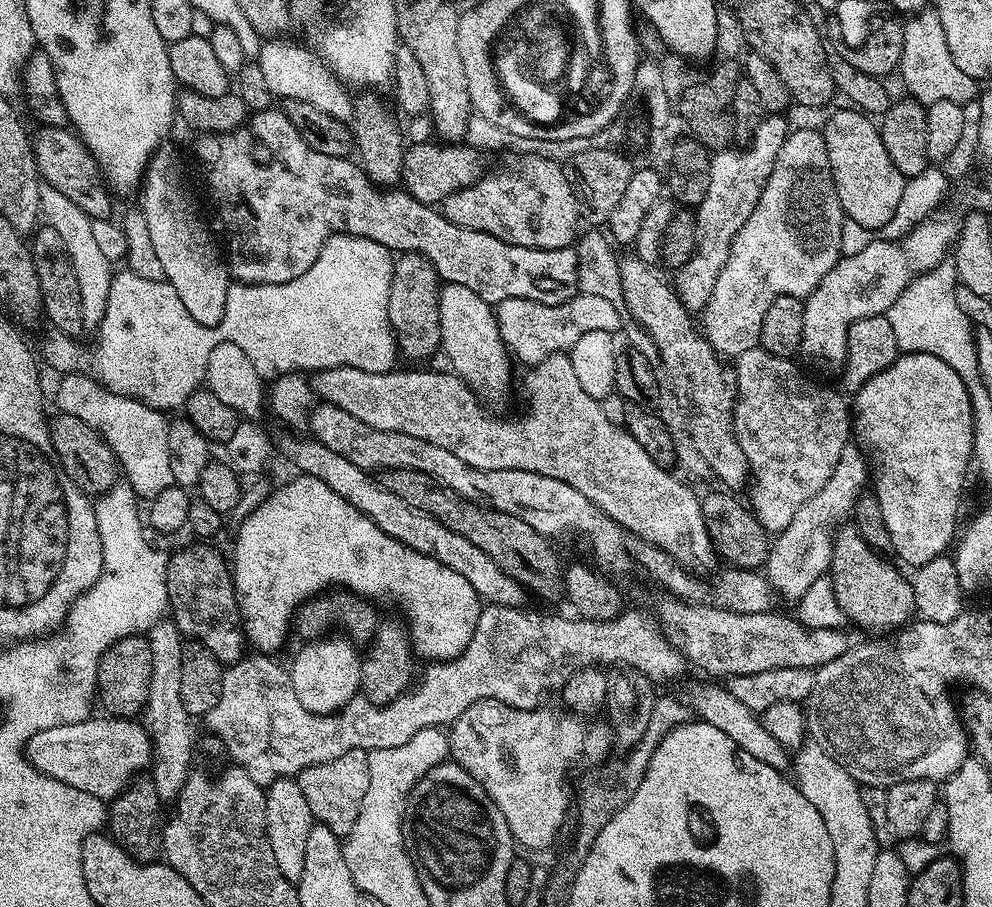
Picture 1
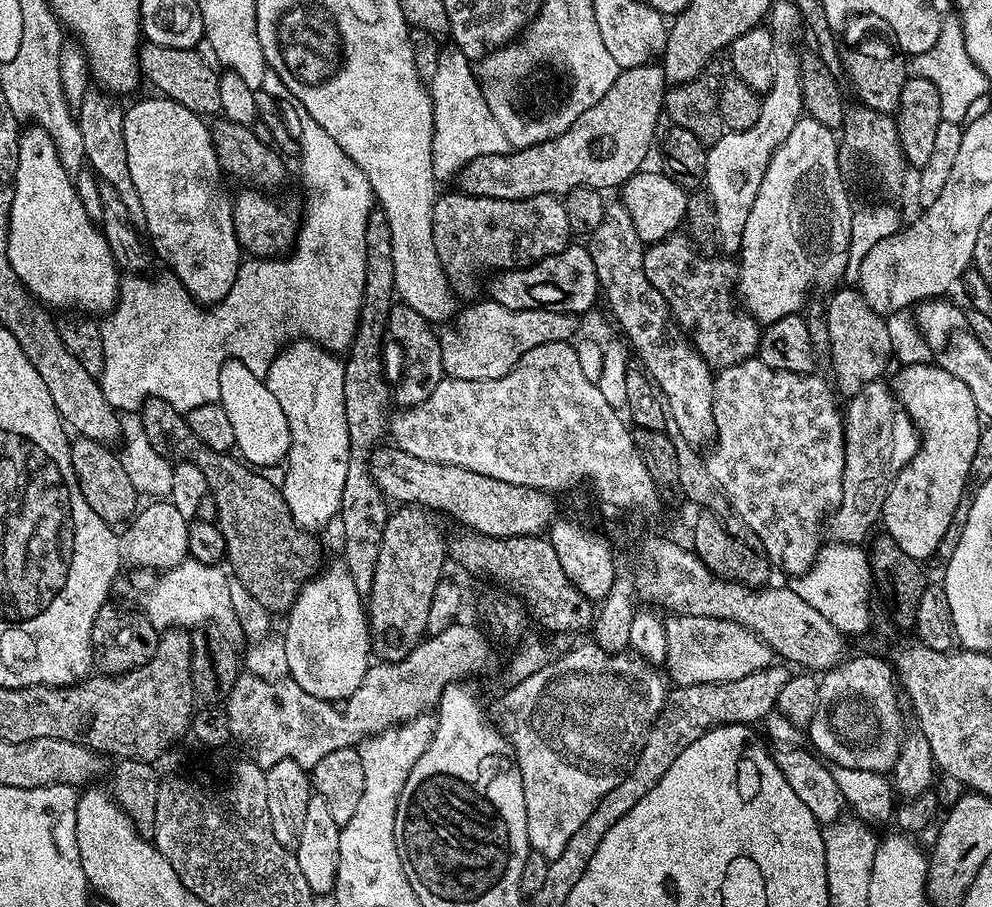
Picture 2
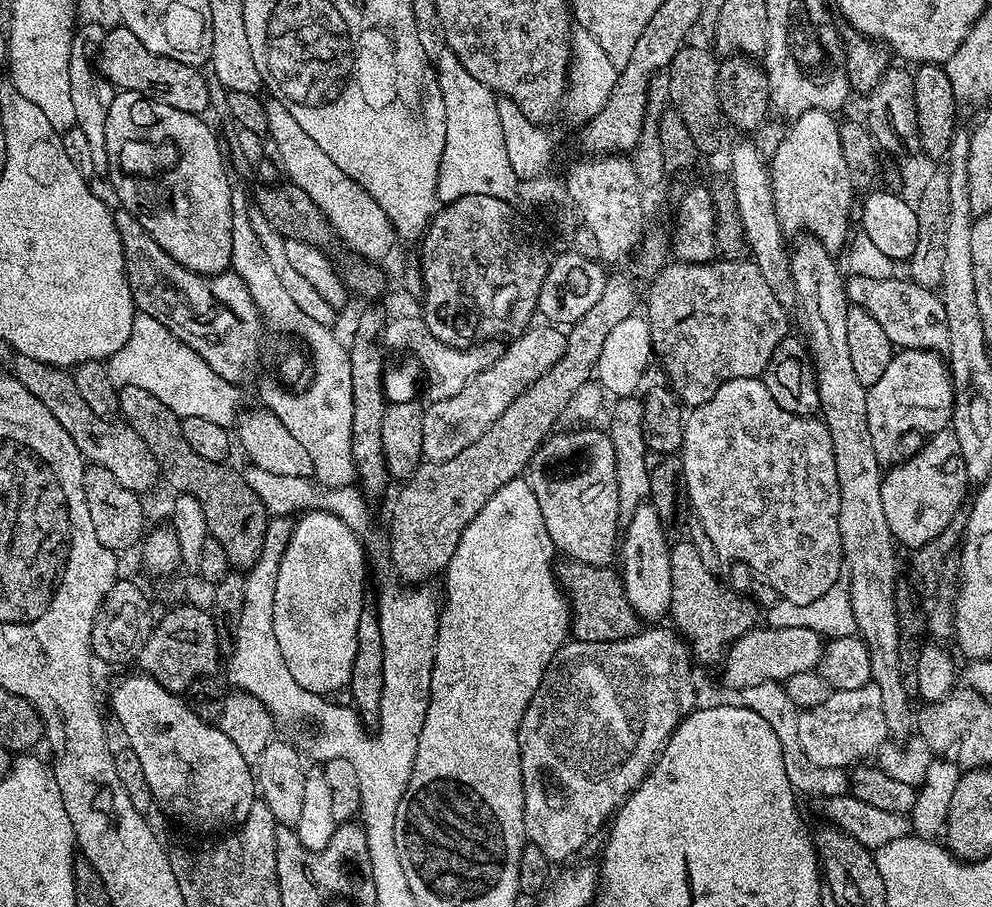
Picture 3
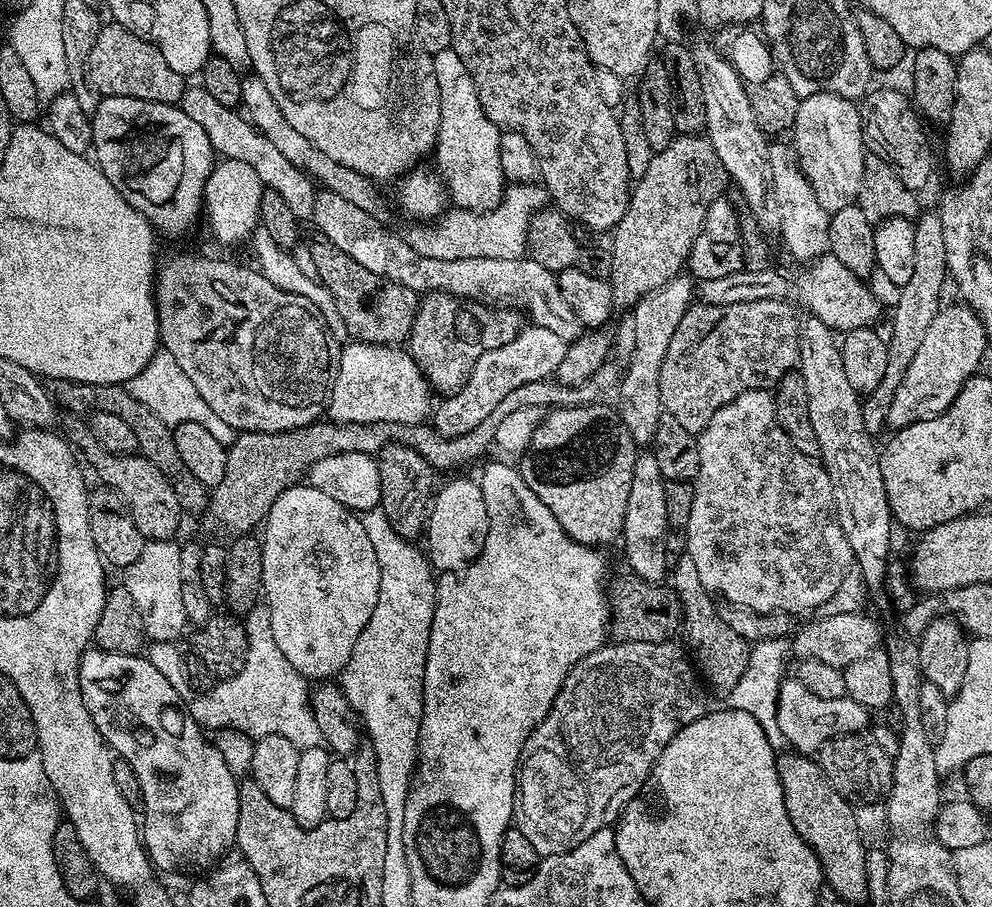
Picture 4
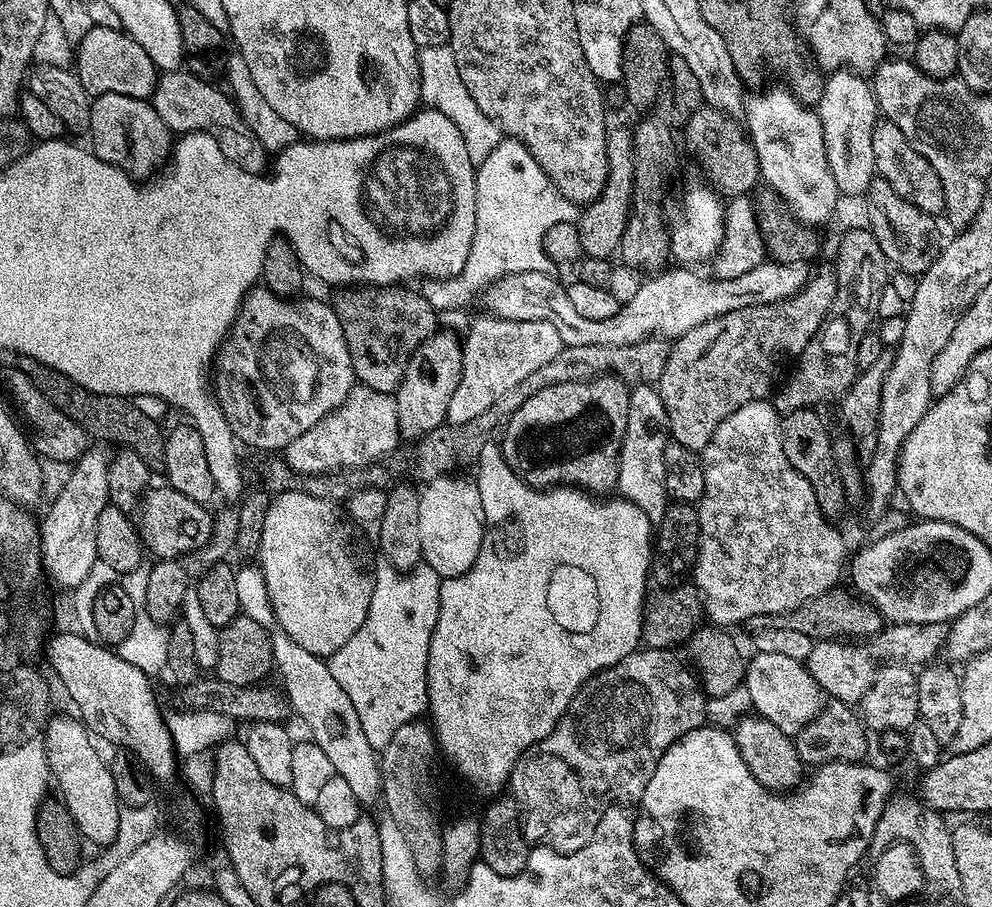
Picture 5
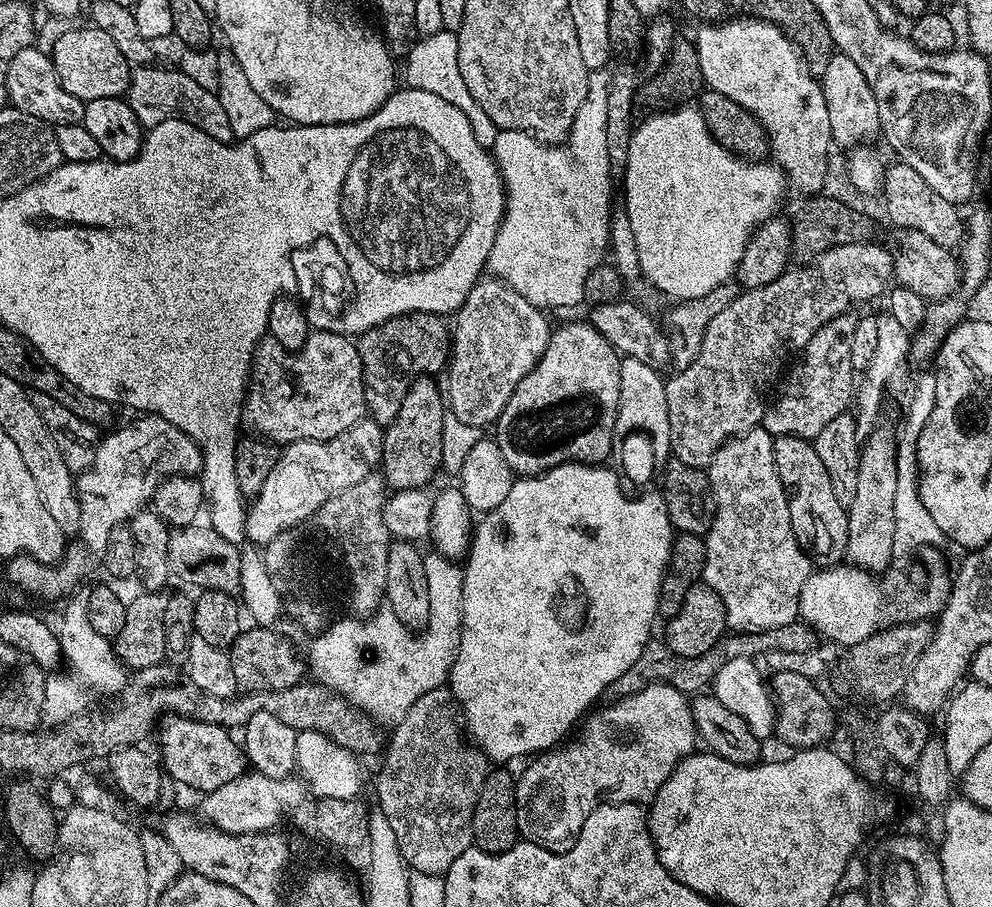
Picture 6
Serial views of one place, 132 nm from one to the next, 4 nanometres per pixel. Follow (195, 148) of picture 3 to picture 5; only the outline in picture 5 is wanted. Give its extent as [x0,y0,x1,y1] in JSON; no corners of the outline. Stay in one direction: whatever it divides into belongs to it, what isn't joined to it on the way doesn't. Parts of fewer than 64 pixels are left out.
[86,94,174,178]

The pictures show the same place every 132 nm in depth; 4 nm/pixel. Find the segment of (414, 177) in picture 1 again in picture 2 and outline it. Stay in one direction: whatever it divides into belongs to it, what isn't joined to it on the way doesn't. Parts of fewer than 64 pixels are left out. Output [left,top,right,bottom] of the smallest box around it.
[458,63,665,200]

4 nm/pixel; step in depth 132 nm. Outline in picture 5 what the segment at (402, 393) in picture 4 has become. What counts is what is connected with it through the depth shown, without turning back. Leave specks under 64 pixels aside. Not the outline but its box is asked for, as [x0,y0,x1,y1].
[286,383,400,478]

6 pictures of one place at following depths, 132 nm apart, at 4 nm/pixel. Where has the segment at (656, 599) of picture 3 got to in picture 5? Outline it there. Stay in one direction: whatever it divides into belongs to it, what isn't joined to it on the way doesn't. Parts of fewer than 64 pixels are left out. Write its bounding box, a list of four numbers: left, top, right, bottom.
[615,382,670,521]

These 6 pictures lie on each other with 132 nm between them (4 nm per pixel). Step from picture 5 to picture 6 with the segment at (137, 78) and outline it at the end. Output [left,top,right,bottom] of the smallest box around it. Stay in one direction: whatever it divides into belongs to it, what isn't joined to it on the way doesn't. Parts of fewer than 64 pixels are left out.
[50,26,132,102]

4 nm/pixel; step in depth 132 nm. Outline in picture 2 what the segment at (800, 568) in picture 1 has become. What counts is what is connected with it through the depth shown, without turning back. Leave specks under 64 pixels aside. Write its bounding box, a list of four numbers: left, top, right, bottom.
[830,379,908,545]

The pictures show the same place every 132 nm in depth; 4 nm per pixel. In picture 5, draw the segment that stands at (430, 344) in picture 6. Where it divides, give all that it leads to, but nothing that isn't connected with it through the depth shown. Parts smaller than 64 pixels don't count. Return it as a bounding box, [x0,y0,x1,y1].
[334,286,438,394]

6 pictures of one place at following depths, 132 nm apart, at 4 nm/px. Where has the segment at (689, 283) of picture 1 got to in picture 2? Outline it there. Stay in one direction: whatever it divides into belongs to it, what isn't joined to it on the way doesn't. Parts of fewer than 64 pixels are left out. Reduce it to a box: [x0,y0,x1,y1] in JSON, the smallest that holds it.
[704,52,804,253]

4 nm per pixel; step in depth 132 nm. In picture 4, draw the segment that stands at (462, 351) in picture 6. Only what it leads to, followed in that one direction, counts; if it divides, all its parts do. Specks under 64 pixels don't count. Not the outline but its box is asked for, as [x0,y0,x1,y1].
[430,326,568,436]

